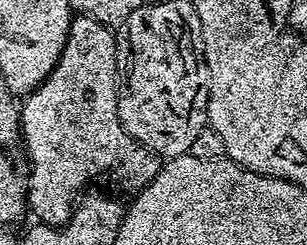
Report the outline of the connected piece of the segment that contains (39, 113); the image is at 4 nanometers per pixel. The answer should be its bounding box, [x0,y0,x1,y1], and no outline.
[21,16,161,226]

